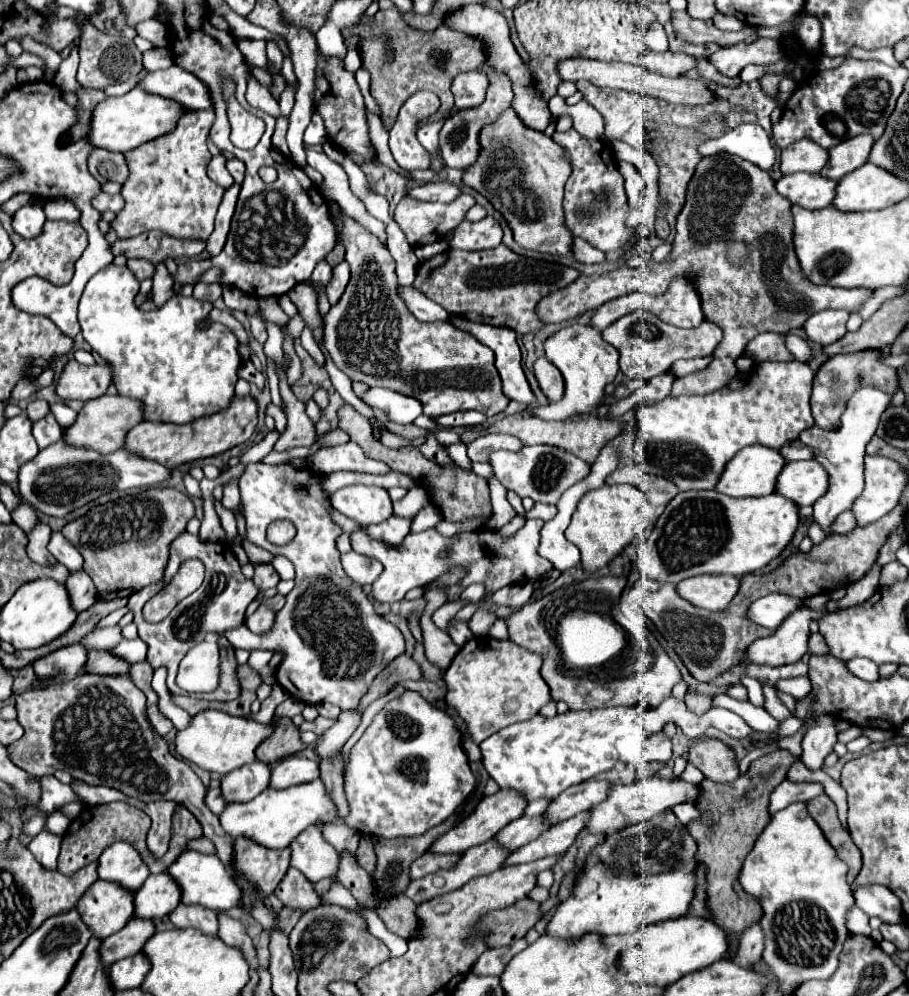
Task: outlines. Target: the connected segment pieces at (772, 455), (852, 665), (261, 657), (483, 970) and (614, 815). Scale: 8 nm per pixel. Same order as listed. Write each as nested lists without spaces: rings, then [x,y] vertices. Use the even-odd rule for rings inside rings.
[[[755,444],[747,446],[727,464],[715,490],[729,496],[767,496],[775,492],[775,482],[785,466],[779,450]]]
[[[853,658],[847,662],[847,668],[859,676],[861,680],[867,680],[867,682],[875,682],[879,680],[879,672],[877,672],[877,666],[871,662],[871,660],[865,660],[865,658]]]
[[[253,650],[251,656],[249,656],[249,666],[255,668],[261,674],[263,682],[267,682],[267,684],[275,684],[277,682],[275,674],[271,674],[271,668],[269,668],[271,654],[273,652],[269,652],[269,650]]]
[[[521,938],[521,940],[515,940],[513,944],[505,946],[505,948],[495,948],[495,950],[485,950],[471,966],[471,974],[477,974],[477,976],[501,976],[507,962],[521,950],[527,948],[527,942]]]
[[[651,776],[651,778],[645,778],[645,780],[637,780],[629,786],[613,786],[611,792],[609,792],[609,798],[591,810],[591,818],[589,818],[589,824],[587,824],[587,830],[591,834],[605,834],[605,832],[613,832],[613,830],[621,830],[625,826],[631,826],[631,824],[637,824],[641,820],[649,820],[665,810],[671,810],[673,806],[677,804],[697,804],[699,800],[699,786],[693,786],[681,778],[657,778],[657,776]]]

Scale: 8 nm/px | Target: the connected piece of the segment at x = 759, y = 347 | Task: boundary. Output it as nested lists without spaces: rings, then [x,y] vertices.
[[[765,332],[757,338],[753,338],[747,348],[745,348],[751,356],[755,356],[757,362],[765,362],[765,360],[793,360],[793,354],[785,348],[785,340],[783,334],[773,334],[773,332]]]

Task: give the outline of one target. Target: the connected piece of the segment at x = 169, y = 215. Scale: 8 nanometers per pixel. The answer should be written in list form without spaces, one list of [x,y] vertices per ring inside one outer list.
[[[187,112],[175,132],[125,154],[131,170],[121,190],[125,208],[111,222],[119,238],[133,238],[137,232],[149,230],[161,230],[177,238],[209,238],[223,196],[223,188],[207,176],[207,164],[211,162],[207,136],[213,120],[213,112]]]

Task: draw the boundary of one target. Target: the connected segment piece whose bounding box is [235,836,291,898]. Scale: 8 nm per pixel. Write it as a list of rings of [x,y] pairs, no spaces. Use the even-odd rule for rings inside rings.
[[[239,836],[239,840],[235,842],[235,870],[241,872],[241,876],[249,876],[249,880],[257,882],[257,888],[265,892],[265,898],[285,876],[289,858],[291,848],[271,850],[245,836]]]

